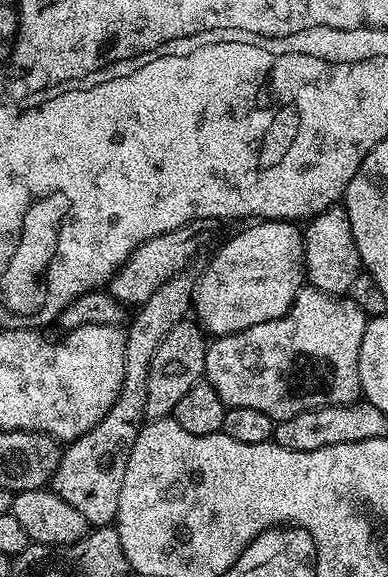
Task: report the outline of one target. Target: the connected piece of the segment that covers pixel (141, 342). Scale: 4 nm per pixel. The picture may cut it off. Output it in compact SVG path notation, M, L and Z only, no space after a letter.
M183 272L160 284L146 302L133 311L126 330L126 347L124 348L124 384L118 393L116 404L108 408L104 420L96 424L84 436L69 443L62 450L62 459L56 472L50 478L49 489L53 490L60 500L72 504L80 516L91 527L108 526L114 522L120 508L120 488L124 484L124 468L128 468L128 456L136 436L147 421L146 401L148 400L148 372L156 348L168 336L175 324L183 321L191 313L194 300L195 275Z

